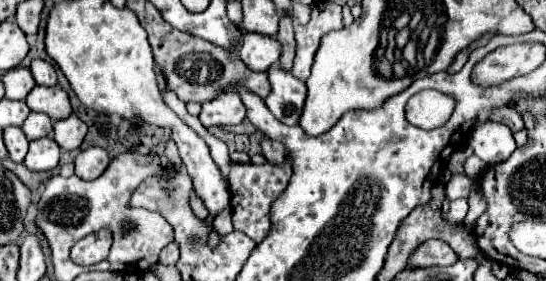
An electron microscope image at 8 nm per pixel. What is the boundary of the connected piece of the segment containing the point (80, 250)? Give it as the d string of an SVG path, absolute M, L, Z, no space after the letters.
M97 231L87 237L83 237L79 243L73 245L71 249L71 259L77 265L95 265L103 261L109 255L111 247L111 233L109 231Z

